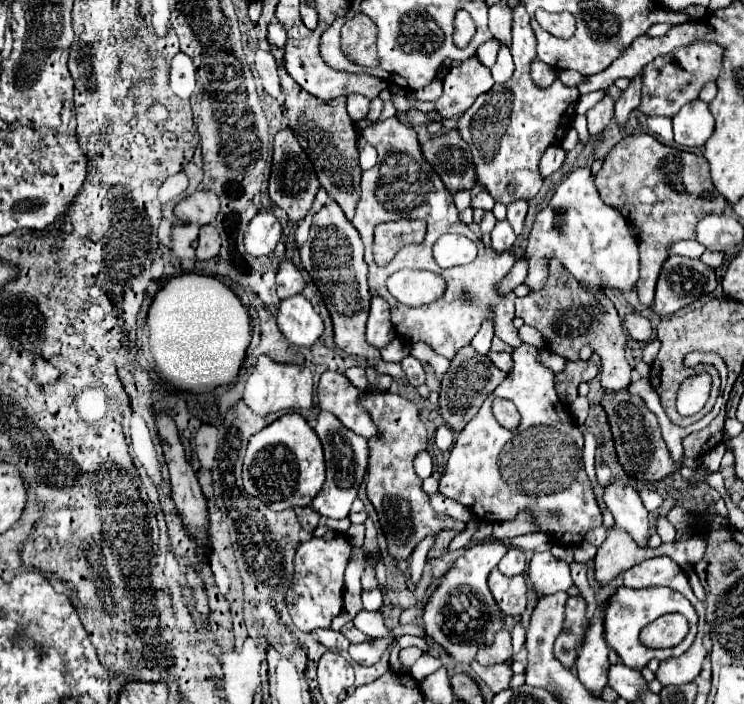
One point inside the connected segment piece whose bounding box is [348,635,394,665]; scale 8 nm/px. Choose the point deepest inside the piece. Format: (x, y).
(366, 654)

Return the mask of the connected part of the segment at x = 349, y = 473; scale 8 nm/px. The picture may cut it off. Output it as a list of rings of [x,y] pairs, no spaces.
[[[322,411],[318,415],[318,423],[314,427],[316,435],[320,437],[324,445],[324,457],[326,457],[326,481],[322,491],[314,497],[312,509],[318,511],[322,517],[332,517],[332,519],[344,519],[350,513],[352,501],[358,495],[358,487],[362,483],[362,477],[366,473],[368,465],[368,445],[364,437],[358,437],[350,429],[342,427],[342,423],[332,415]]]

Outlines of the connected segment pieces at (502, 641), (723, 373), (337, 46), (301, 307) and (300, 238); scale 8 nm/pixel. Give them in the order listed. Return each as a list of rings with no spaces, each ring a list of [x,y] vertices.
[[[502,629],[498,633],[498,639],[494,641],[492,647],[480,651],[476,655],[476,661],[482,665],[482,667],[490,667],[490,665],[496,665],[496,663],[504,663],[506,659],[512,657],[512,643],[510,643],[510,631],[508,629]]]
[[[698,351],[688,353],[686,359],[684,359],[684,365],[686,365],[686,367],[696,367],[696,365],[714,365],[714,367],[718,369],[718,373],[720,373],[721,385],[726,386],[728,370],[726,365],[724,365],[724,361],[722,361],[716,353],[698,353]]]
[[[346,17],[344,19],[336,19],[326,29],[326,33],[322,35],[322,57],[326,57],[326,61],[334,69],[344,69],[344,71],[350,71],[350,73],[370,73],[370,75],[374,75],[374,67],[364,67],[360,63],[350,61],[348,57],[344,57],[342,37],[340,37],[340,29],[342,29],[344,21],[346,21]]]
[[[302,295],[288,297],[280,303],[278,327],[288,343],[298,347],[310,347],[314,341],[320,339],[324,331],[320,315]]]
[[[314,209],[310,211],[310,215],[306,215],[304,223],[298,225],[298,229],[296,229],[294,239],[296,239],[296,245],[298,245],[298,247],[302,247],[302,245],[308,241],[308,231],[310,231],[310,225],[312,225],[312,215],[314,215]]]

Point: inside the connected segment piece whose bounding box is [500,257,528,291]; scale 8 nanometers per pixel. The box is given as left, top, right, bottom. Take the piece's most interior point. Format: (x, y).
(520, 270)

